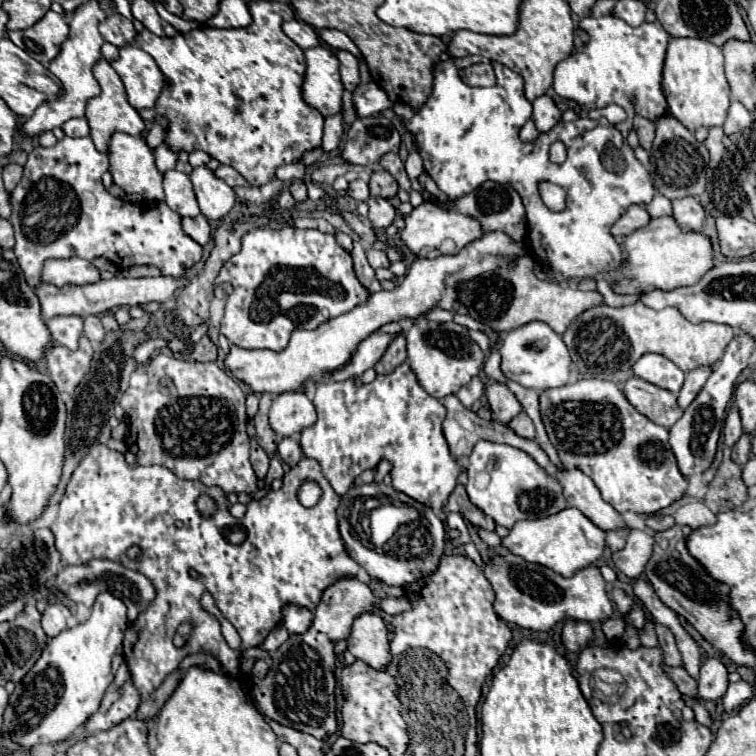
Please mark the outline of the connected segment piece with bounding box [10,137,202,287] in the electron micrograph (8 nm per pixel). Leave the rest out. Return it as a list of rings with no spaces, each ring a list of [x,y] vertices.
[[[64,137],[54,147],[34,147],[24,165],[24,177],[12,191],[12,217],[10,223],[14,227],[16,245],[14,253],[24,271],[26,281],[32,287],[42,283],[42,265],[46,259],[62,259],[62,257],[82,257],[96,259],[106,257],[114,265],[124,263],[124,269],[132,265],[152,265],[162,271],[162,275],[180,277],[194,263],[202,259],[202,245],[198,245],[192,237],[188,237],[182,229],[182,217],[174,213],[164,201],[158,203],[128,203],[118,197],[112,197],[104,185],[102,175],[110,169],[110,161],[106,153],[100,153],[90,137],[74,139]]]

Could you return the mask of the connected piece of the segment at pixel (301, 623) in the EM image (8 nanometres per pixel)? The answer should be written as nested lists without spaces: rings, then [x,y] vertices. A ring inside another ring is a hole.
[[[286,605],[282,609],[282,625],[288,629],[288,633],[306,633],[312,625],[312,611],[298,605]]]

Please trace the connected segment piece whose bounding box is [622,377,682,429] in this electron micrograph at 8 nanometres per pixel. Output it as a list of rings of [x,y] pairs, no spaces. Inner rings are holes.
[[[630,377],[622,385],[622,391],[642,415],[666,429],[670,429],[682,415],[682,409],[676,405],[676,395],[672,391],[660,389],[644,379]]]

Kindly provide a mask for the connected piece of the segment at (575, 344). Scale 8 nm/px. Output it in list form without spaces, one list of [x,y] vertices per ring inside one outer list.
[[[642,301],[628,307],[608,307],[596,305],[584,311],[562,335],[574,365],[582,373],[602,375],[614,371],[630,369],[644,353],[660,353],[678,365],[684,373],[694,371],[698,367],[716,365],[726,345],[734,339],[736,331],[728,325],[718,323],[690,323],[682,313],[674,307],[666,307],[662,311],[646,307]]]

